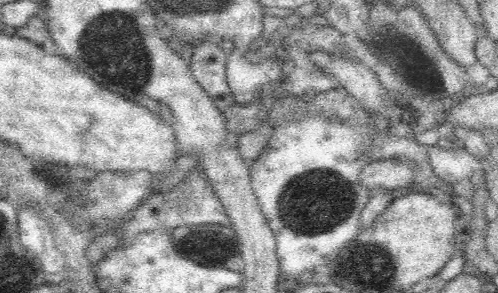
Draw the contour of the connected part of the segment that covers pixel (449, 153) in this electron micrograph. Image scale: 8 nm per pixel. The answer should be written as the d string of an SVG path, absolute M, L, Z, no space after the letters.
M434 144L428 148L428 158L430 158L430 164L434 166L436 176L444 184L470 180L474 176L472 172L482 170L478 158L474 158L460 144L456 144L456 148L452 148L452 150L446 150L446 148L440 148L438 144Z

